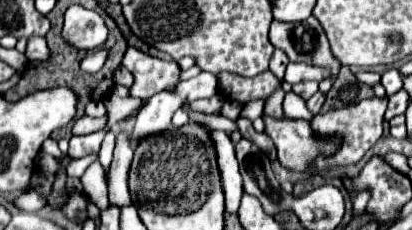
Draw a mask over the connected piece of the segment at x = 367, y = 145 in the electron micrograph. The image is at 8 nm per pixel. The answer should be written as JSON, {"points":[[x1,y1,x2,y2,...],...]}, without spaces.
{"points":[[373,97,373,99,361,101,359,105,351,105,351,107,343,107,343,109,331,109,327,113,315,115,311,125,313,125,313,129,317,133,321,133,321,135,341,135,343,137,341,149,331,159,319,157,317,165,319,167,323,167,323,165,337,165,337,167,351,167,351,165,355,165,375,145,375,141,381,137,385,109,387,109,387,99]]}

